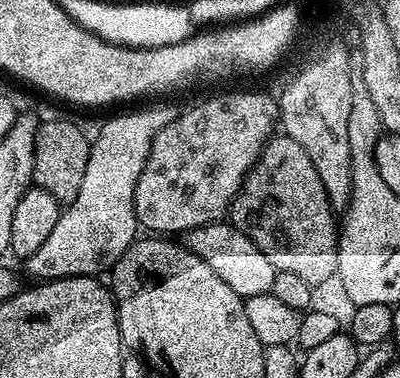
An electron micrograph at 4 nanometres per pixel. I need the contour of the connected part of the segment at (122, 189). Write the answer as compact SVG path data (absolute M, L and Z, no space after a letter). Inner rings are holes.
M143 107L140 111L127 111L124 115L115 115L103 128L99 131L99 136L94 136L91 139L91 152L89 153L89 165L85 165L85 177L81 181L81 189L77 189L77 197L73 197L71 203L66 204L65 209L60 210L59 220L57 225L53 225L53 230L49 232L49 237L45 241L45 245L41 245L41 249L37 249L37 253L33 253L25 260L25 267L32 275L32 280L35 281L50 281L53 279L68 279L69 277L77 277L78 275L90 275L92 277L99 277L110 272L117 260L130 249L131 244L136 242L137 234L140 230L139 218L135 215L135 190L137 189L137 181L141 177L141 173L145 169L145 161L151 152L151 143L157 137L157 133L161 133L161 129L165 129L165 125L169 125L177 114L176 108L171 107Z

